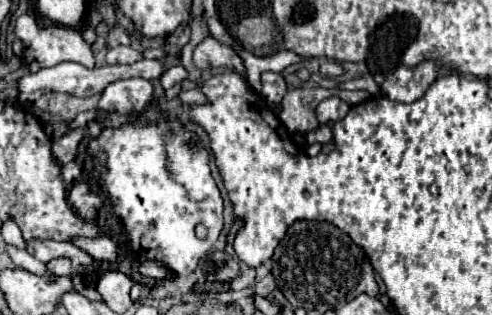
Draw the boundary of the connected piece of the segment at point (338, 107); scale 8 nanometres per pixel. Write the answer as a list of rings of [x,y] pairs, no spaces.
[[[328,97],[322,103],[318,103],[316,115],[318,115],[320,123],[328,123],[328,121],[336,123],[336,121],[340,121],[340,119],[344,119],[348,115],[348,109],[350,109],[350,105],[344,103],[342,99]]]

